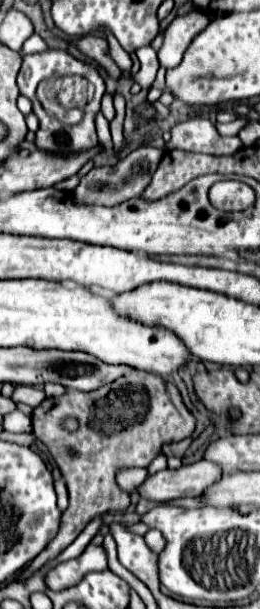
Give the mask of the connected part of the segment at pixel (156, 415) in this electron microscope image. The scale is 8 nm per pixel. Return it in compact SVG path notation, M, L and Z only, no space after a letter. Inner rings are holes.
M133 371L133 373L109 383L101 389L91 391L91 393L81 393L77 389L69 389L69 395L45 399L39 407L35 407L33 433L49 449L49 453L53 455L53 459L57 461L57 465L63 473L63 479L69 489L69 507L61 515L61 527L59 527L57 537L41 551L41 555L33 563L29 563L21 571L21 575L17 579L29 577L31 573L39 571L47 561L55 559L67 545L71 545L77 539L77 535L85 529L85 525L93 517L97 517L105 511L123 511L129 507L129 495L125 491L121 491L115 481L115 473L119 467L125 467L125 465L127 467L147 467L165 443L177 443L177 441L189 437L193 431L195 431L195 419L183 405L181 397L177 397L177 407L175 407L171 401L169 389L167 389L167 381L163 381L159 375L147 373L147 371ZM69 417L79 421L79 427L75 431L67 431L61 425L63 419L69 419ZM67 449L73 449L77 453L69 455Z

